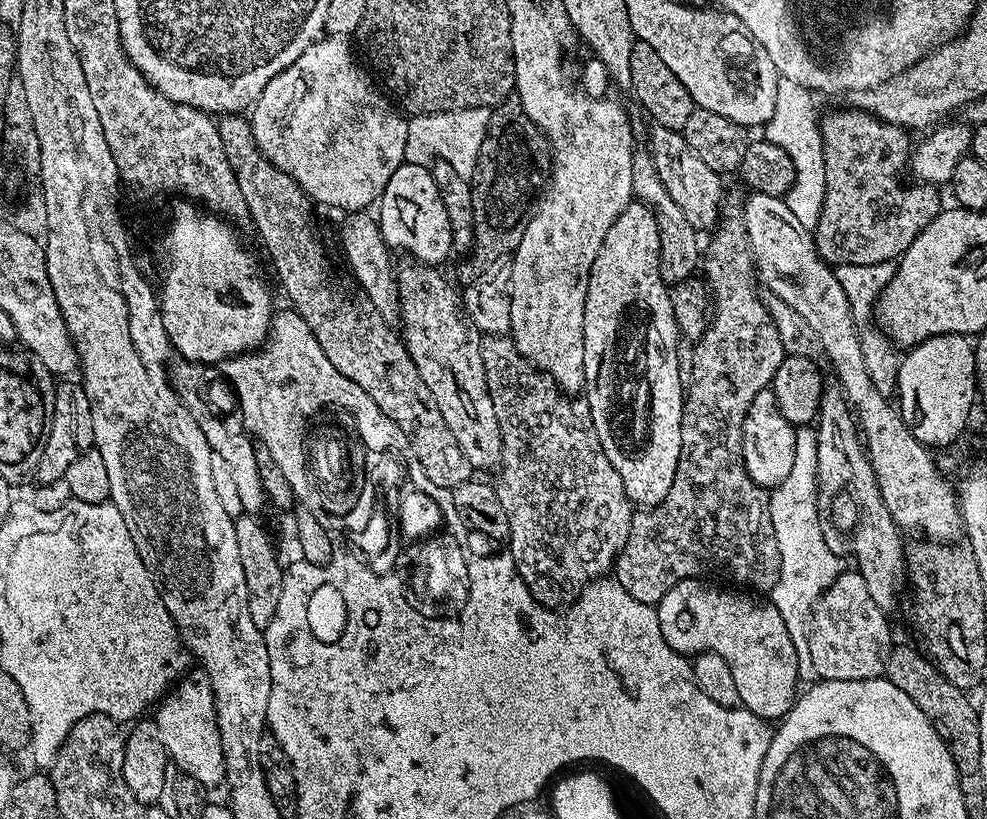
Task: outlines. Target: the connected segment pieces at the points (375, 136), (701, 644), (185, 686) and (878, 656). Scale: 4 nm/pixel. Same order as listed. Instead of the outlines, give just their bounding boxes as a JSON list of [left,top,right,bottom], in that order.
[[250,38,408,210],[655,578,800,721],[154,670,226,790],[808,571,894,680]]

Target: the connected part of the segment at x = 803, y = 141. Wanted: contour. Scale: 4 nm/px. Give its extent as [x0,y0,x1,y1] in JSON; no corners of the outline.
[766,79,826,232]

